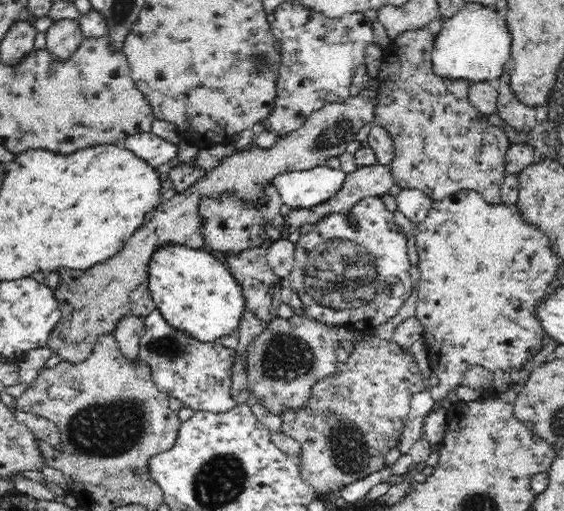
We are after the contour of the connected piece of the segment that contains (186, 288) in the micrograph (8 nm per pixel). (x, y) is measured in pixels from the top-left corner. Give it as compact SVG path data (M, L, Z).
M171 242L153 251L148 268L148 291L169 325L200 341L220 340L239 330L245 296L227 264L203 250Z

